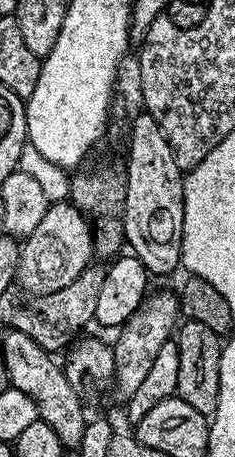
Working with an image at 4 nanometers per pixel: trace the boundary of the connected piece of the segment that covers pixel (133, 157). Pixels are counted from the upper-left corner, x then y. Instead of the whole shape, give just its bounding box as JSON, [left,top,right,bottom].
[123,112,184,275]

